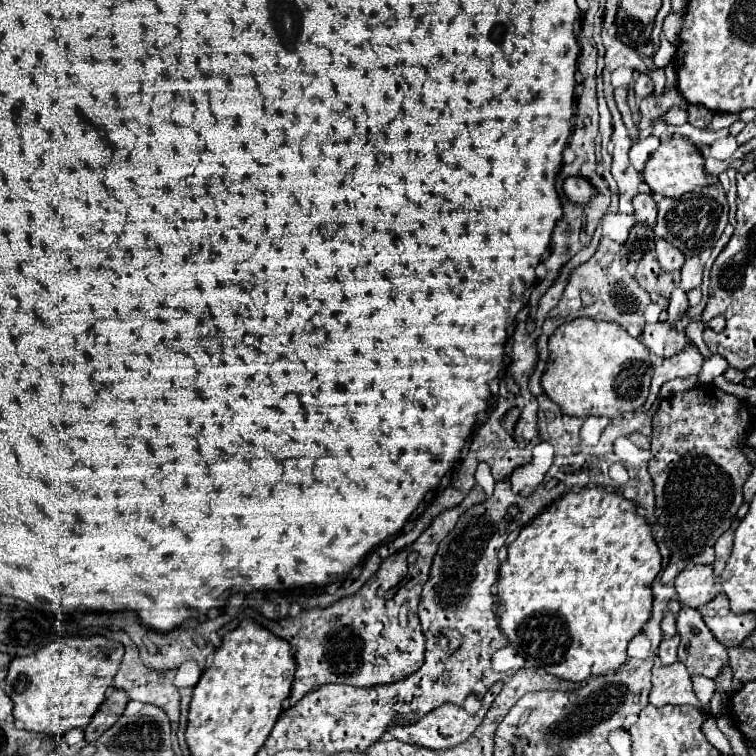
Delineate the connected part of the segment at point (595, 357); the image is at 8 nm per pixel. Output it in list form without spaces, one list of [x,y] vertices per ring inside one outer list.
[[[575,319],[563,323],[549,341],[549,365],[543,375],[543,391],[563,407],[567,415],[617,417],[639,409],[649,393],[653,363],[649,349],[631,337],[621,325]]]

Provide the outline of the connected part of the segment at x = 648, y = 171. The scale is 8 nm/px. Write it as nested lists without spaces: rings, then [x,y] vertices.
[[[671,137],[665,139],[659,149],[649,157],[645,169],[643,169],[643,179],[651,187],[653,193],[659,193],[663,197],[681,197],[683,193],[693,191],[695,187],[707,185],[707,175],[705,175],[705,159],[701,151],[685,137]]]

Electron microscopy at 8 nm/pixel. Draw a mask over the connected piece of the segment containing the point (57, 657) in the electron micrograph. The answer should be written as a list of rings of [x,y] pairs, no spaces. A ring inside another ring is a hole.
[[[101,635],[53,641],[33,655],[13,659],[9,663],[9,671],[3,681],[3,691],[13,701],[13,717],[21,721],[27,731],[59,737],[63,737],[71,729],[85,727],[99,709],[99,705],[105,701],[105,691],[111,687],[111,681],[119,669],[121,659],[123,659],[123,645]]]

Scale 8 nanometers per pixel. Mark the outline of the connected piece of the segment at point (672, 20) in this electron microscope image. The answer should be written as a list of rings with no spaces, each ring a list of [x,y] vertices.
[[[683,11],[681,13],[669,13],[667,19],[665,19],[665,23],[663,23],[663,31],[665,31],[667,39],[673,41],[675,45],[679,43],[677,41],[677,35],[679,35],[679,29],[681,27],[683,27]]]

